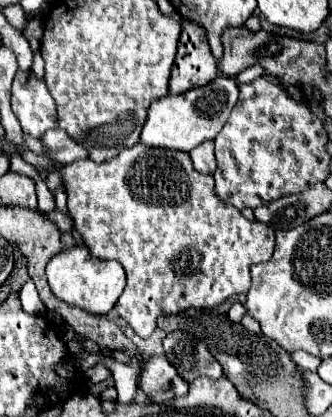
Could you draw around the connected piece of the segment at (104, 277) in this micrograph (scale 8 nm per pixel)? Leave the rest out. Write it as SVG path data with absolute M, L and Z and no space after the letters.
M74 246L58 252L46 266L46 276L52 292L70 306L78 306L90 314L108 314L126 286L126 274L122 264L114 260L92 258L86 248Z

